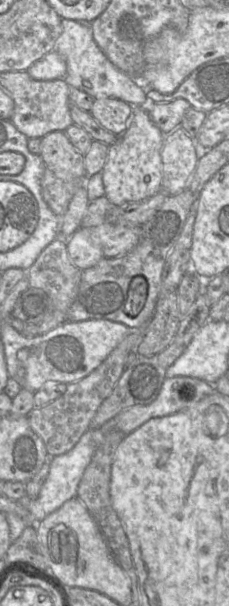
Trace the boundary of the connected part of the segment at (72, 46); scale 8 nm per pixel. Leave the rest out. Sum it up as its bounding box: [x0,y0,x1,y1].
[54,19,155,108]

